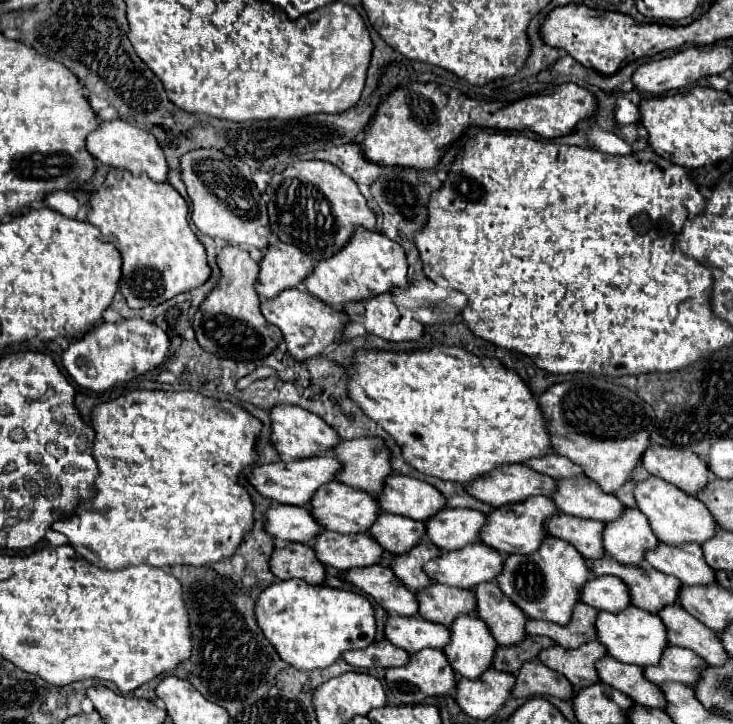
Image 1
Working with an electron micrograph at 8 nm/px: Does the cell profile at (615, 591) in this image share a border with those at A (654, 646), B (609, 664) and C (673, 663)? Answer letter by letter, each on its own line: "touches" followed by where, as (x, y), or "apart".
A: touches (616, 612)
B: apart
C: apart

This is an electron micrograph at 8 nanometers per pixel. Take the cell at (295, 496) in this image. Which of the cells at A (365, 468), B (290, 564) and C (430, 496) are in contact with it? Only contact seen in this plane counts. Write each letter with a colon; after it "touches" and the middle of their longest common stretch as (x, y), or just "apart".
A: touches (340, 462)
B: apart
C: apart

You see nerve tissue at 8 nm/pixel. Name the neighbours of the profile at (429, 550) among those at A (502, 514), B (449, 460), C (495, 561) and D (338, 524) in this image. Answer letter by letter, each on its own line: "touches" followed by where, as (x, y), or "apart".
A: apart
B: apart
C: touches (429, 562)
D: apart

